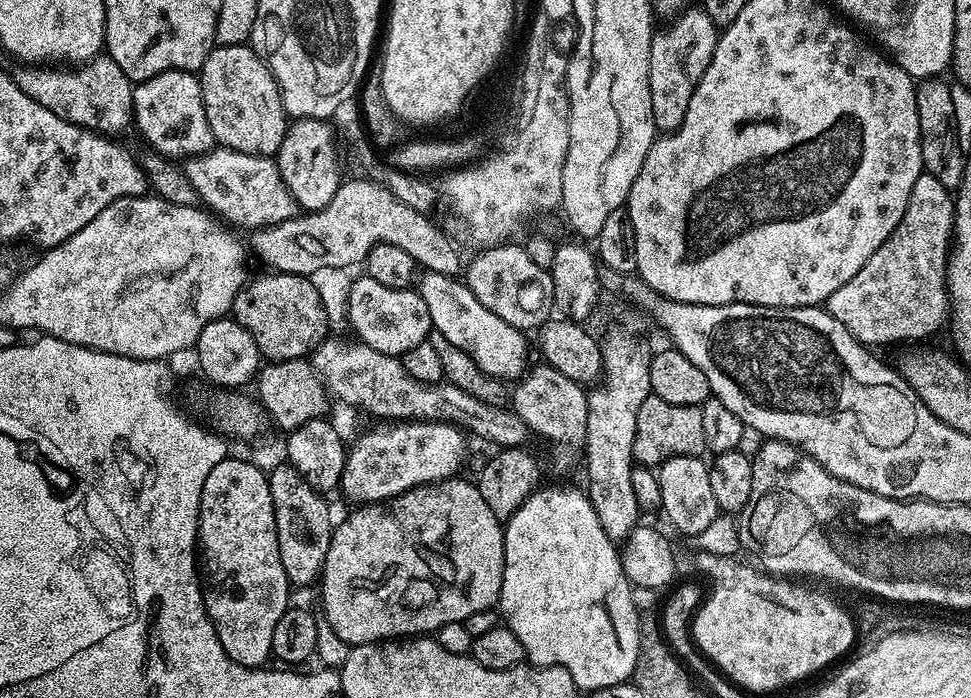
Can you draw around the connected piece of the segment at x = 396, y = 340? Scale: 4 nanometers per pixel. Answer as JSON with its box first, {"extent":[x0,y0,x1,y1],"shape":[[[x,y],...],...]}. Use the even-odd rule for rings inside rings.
{"extent":[348,274,434,357],"shape":[[[360,274],[348,288],[348,320],[352,323],[355,339],[387,356],[407,357],[414,346],[425,343],[434,329],[430,310],[422,302],[419,292],[411,287],[391,288],[374,282],[374,278]]]}

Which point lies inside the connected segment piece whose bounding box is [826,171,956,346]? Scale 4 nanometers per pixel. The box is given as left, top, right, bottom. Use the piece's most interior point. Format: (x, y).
(902, 293)

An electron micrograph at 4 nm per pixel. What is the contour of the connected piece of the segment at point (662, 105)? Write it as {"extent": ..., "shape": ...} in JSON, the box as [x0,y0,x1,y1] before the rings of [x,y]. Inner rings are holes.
{"extent":[650,7,717,134],"shape":[[[703,7],[686,8],[677,11],[669,19],[673,20],[665,28],[657,27],[653,31],[650,42],[650,106],[654,114],[656,131],[660,134],[673,132],[682,122],[682,118],[686,118],[686,106],[690,106],[690,98],[694,98],[694,90],[698,86],[702,74],[706,74],[706,66],[710,66],[710,58],[716,49],[717,24],[704,13]]]}

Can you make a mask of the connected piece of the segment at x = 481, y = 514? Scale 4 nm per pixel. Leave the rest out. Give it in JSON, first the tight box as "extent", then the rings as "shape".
{"extent":[318,478,504,646],"shape":[[[453,478],[450,480],[439,480],[437,484],[423,484],[417,488],[411,488],[396,496],[394,499],[379,504],[365,504],[357,507],[356,512],[352,512],[344,521],[337,523],[332,530],[332,537],[330,538],[330,550],[326,550],[326,562],[324,563],[324,571],[321,572],[318,581],[318,589],[320,588],[320,600],[324,603],[324,616],[322,612],[322,620],[328,628],[333,632],[335,639],[339,643],[355,646],[358,644],[379,644],[381,640],[395,640],[397,638],[411,638],[414,636],[422,636],[425,634],[436,634],[439,628],[444,628],[447,624],[456,624],[456,626],[463,625],[466,618],[470,618],[470,614],[478,614],[478,610],[493,610],[500,603],[500,591],[502,590],[502,570],[504,569],[504,524],[498,517],[491,512],[490,506],[486,506],[486,501],[483,500],[482,494],[476,489],[475,483],[471,479],[460,480],[461,478]]]}

